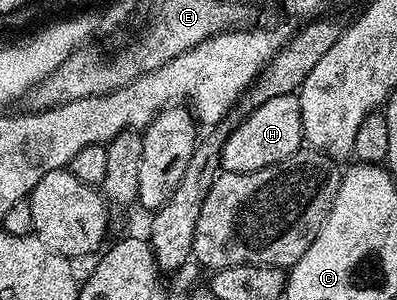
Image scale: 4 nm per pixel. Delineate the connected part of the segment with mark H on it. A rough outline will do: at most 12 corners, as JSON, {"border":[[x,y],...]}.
{"border":[[300,97],[262,102],[220,147],[223,171],[257,172],[304,143]]}

